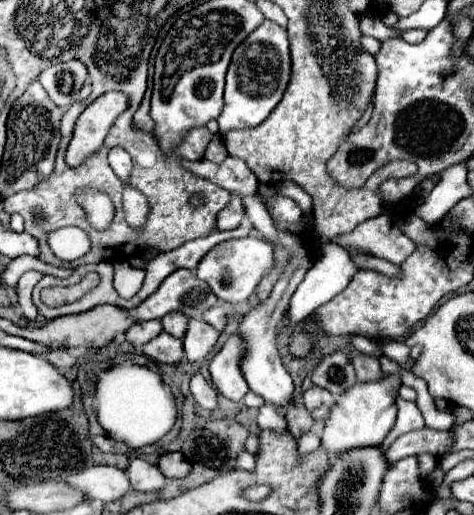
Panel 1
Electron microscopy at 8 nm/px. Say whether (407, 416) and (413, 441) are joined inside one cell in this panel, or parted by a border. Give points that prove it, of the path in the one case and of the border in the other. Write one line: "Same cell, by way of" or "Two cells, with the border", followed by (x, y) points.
Two cells, with the border (385, 451), (388, 450), (388, 448), (400, 436), (406, 435), (408, 434), (408, 432), (422, 430), (422, 428), (426, 427)

